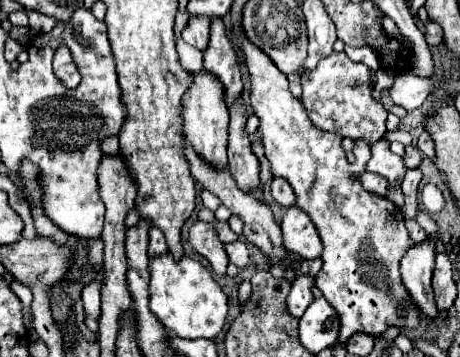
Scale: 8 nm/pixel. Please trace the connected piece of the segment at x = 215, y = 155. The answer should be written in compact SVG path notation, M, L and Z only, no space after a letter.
M209 71L191 73L193 83L189 85L187 93L183 95L183 121L185 121L185 137L193 143L195 151L215 167L227 165L227 125L229 125L229 111L225 105L225 93L221 81L215 79Z

